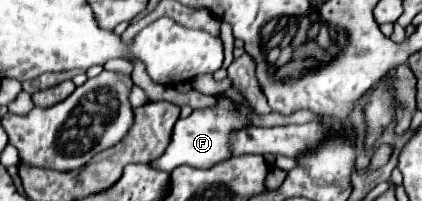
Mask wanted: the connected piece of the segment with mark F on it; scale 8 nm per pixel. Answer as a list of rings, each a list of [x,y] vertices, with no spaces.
[[[215,95],[217,105],[213,107],[205,107],[205,109],[195,109],[187,119],[179,119],[175,123],[173,129],[173,137],[171,143],[167,147],[167,151],[153,161],[153,167],[171,173],[175,167],[179,165],[191,165],[191,167],[199,167],[199,169],[209,169],[225,159],[231,157],[231,139],[237,131],[243,131],[247,127],[251,127],[251,115],[255,113],[251,107],[247,107],[245,103],[235,103],[229,97],[223,95]]]

